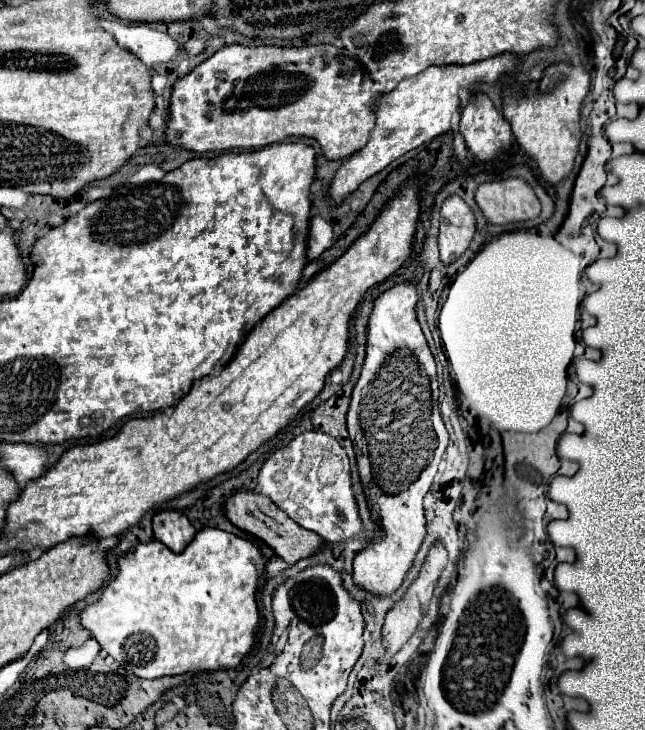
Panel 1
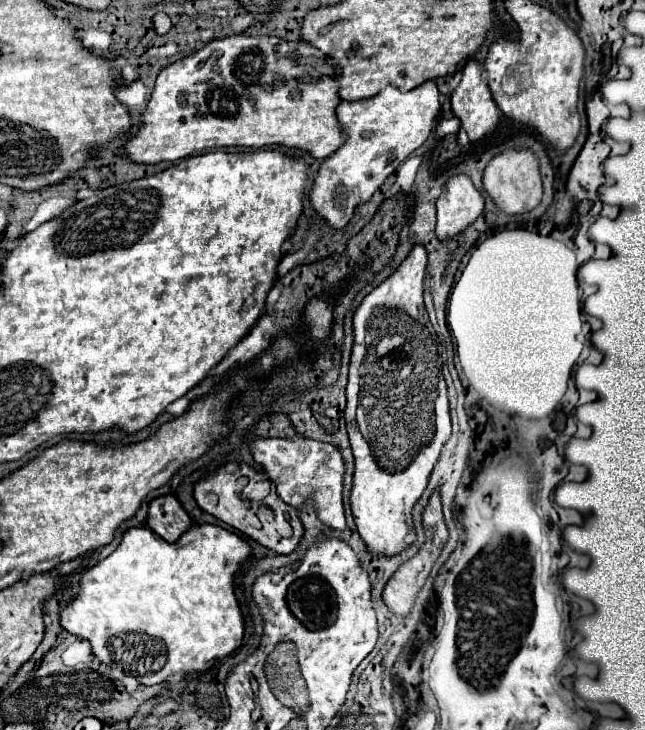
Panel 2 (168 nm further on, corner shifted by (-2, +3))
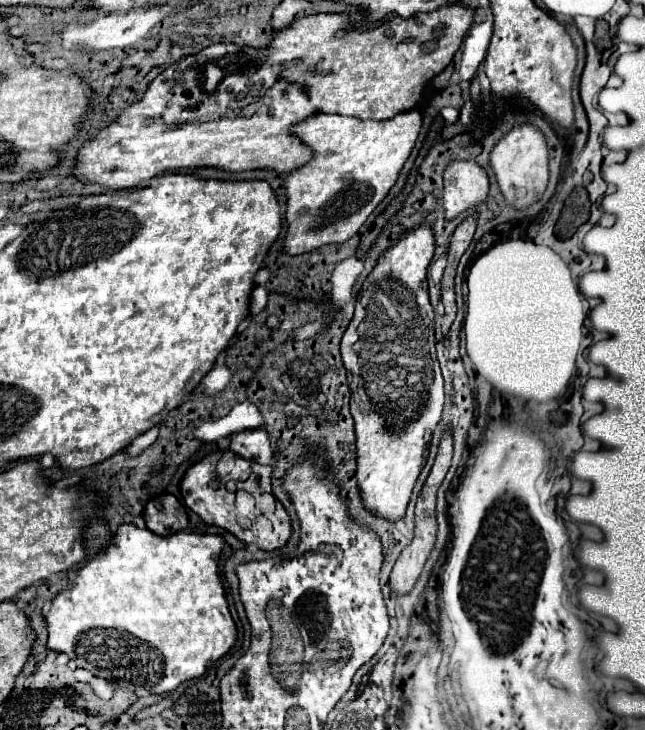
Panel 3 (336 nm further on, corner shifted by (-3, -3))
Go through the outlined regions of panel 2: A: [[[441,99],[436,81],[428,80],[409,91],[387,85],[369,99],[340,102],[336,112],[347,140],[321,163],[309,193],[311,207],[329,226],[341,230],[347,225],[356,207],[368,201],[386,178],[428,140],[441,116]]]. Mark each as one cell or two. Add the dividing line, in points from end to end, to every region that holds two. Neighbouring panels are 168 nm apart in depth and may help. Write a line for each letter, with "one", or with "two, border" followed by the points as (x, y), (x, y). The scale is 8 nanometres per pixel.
A: one

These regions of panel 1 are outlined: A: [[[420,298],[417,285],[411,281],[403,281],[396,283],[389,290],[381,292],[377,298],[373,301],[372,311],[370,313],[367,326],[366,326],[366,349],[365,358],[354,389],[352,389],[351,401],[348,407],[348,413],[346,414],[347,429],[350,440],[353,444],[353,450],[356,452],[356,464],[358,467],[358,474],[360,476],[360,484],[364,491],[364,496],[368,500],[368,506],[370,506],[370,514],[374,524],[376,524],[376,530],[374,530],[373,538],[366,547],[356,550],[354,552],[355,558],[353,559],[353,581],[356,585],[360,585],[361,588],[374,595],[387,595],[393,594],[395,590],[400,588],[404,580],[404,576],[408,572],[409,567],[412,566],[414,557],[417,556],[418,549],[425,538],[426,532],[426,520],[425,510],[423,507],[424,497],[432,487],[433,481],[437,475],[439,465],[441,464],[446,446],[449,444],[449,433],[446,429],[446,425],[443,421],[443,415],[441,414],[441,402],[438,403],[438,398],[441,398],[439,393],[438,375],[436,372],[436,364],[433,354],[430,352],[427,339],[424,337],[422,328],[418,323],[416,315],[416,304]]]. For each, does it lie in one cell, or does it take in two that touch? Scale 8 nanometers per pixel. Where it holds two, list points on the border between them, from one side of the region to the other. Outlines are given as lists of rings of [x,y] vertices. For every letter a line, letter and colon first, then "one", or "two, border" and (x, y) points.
A: one

